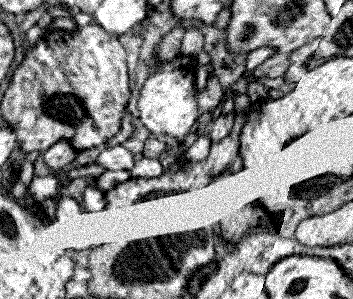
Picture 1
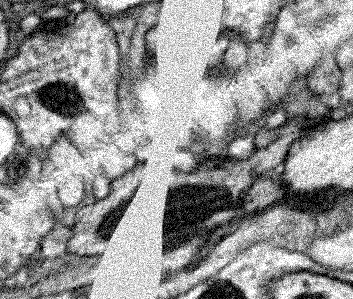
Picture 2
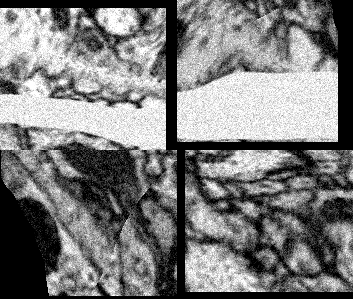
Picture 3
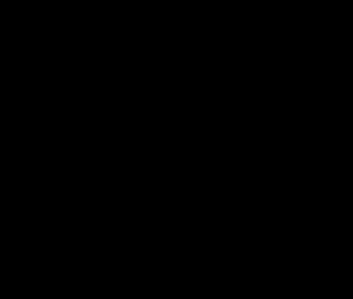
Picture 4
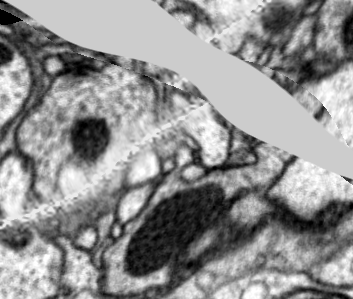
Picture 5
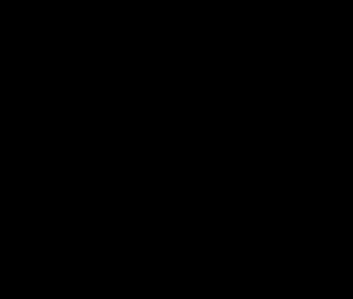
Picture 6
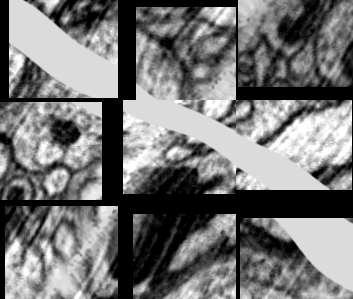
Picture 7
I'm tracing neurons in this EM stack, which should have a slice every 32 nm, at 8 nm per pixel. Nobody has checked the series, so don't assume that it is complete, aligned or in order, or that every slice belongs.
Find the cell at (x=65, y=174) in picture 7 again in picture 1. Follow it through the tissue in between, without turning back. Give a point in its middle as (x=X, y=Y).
(x=58, y=156)

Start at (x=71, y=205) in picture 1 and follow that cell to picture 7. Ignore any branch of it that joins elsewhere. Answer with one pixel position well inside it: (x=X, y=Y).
(x=63, y=241)

